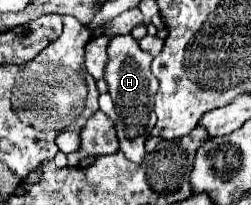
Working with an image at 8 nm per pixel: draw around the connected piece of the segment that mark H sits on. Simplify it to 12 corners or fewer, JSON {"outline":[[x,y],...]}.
{"outline":[[131,34],[107,46],[119,150],[145,158],[157,120],[153,56]]}

